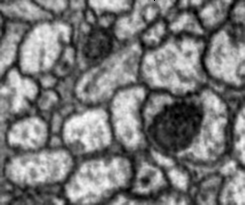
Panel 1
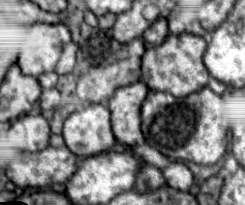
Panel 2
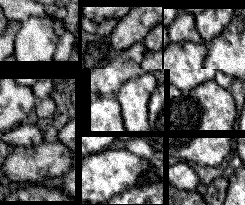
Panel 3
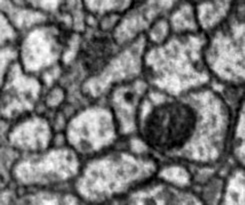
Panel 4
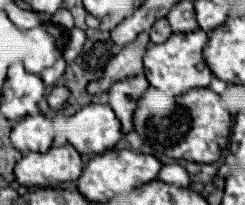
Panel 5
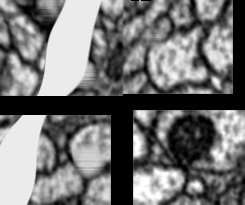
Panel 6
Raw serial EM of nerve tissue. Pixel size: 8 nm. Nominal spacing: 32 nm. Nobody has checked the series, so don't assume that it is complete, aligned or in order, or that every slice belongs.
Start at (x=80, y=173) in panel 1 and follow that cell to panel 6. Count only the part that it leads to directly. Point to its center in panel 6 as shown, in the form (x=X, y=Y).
(x=149, y=187)

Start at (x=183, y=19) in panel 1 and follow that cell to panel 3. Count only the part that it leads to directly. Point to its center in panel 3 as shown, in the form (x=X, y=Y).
(x=183, y=30)

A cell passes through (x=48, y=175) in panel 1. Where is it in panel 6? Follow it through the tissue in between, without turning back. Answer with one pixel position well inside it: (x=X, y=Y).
(x=65, y=182)

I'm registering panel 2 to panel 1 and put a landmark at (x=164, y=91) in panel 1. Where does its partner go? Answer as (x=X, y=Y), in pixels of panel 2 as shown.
(x=164, y=91)

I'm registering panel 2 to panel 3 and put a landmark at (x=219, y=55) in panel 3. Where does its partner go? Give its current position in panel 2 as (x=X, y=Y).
(x=219, y=46)

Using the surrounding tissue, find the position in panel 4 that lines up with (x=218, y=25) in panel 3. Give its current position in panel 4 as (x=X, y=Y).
(x=218, y=16)

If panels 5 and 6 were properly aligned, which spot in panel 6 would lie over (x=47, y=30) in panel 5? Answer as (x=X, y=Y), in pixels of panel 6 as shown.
(x=31, y=16)

